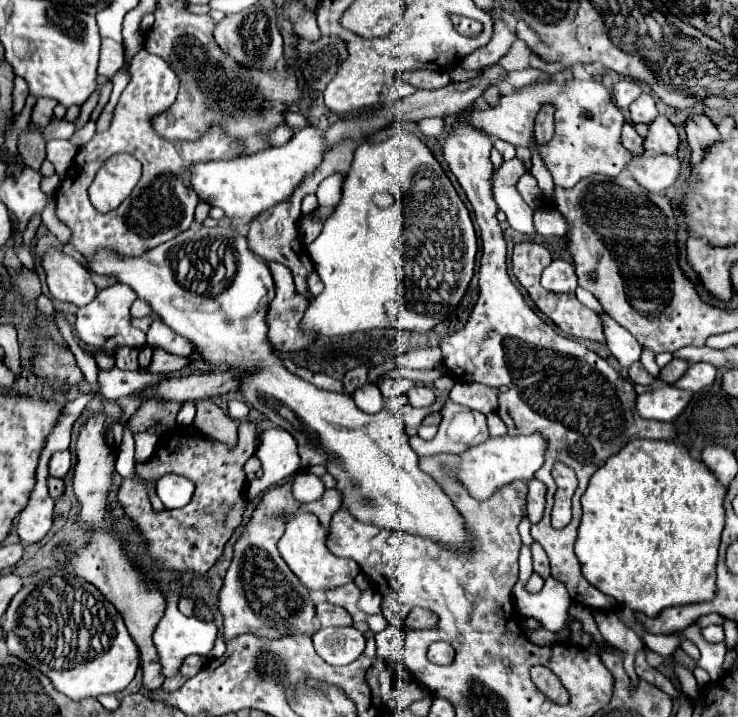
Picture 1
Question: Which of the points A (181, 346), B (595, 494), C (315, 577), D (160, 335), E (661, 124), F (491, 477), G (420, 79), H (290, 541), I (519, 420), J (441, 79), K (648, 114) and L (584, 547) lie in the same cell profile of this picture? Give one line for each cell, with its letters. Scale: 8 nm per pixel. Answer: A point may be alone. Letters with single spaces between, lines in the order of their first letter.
A D
B L
C H
E
F
G J
I
K

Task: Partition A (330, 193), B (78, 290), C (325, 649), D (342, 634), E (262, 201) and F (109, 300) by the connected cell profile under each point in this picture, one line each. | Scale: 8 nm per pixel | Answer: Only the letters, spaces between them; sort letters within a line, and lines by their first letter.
A
B
C D
E
F

